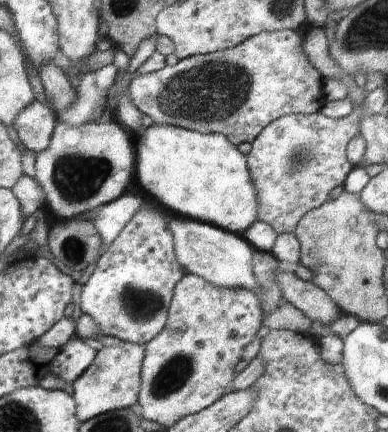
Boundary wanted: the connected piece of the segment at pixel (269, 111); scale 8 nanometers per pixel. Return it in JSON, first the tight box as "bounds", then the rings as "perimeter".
{"bounds":[128,30,327,146],"perimeter":[[[294,30],[262,32],[232,49],[196,54],[178,60],[176,65],[166,65],[154,73],[134,74],[128,95],[134,107],[158,125],[172,125],[203,134],[222,134],[236,146],[252,143],[275,119],[290,114],[314,114],[326,105],[327,99],[322,88],[324,77],[304,53],[304,34]]]}

